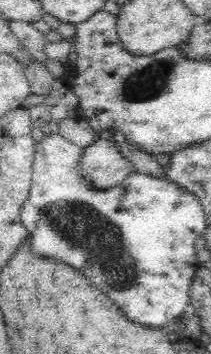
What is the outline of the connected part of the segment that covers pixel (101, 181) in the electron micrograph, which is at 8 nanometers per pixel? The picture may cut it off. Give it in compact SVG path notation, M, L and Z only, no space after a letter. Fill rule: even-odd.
M99 137L83 148L77 171L96 190L117 187L133 173L115 142Z

